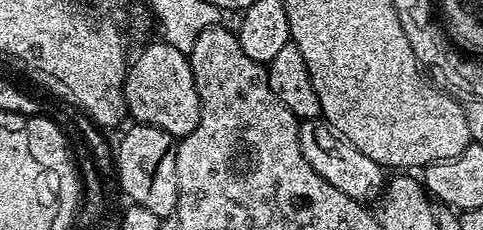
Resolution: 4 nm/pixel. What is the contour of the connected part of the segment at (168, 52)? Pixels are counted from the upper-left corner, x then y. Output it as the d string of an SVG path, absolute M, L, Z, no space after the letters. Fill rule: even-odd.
M162 42L151 44L130 61L125 78L127 116L136 124L152 124L170 136L188 136L201 118L201 105L188 53Z

